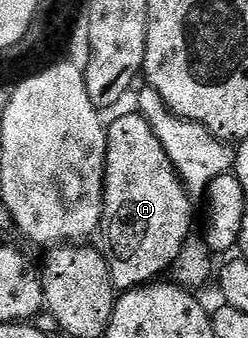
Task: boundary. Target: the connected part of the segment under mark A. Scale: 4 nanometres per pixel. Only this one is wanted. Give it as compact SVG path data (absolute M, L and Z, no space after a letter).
M131 112L122 114L114 123L109 123L106 131L106 175L100 234L101 237L106 237L104 253L106 262L110 265L110 280L115 291L125 292L135 286L145 286L173 267L192 234L190 205L192 199L186 192L186 186L174 171L160 140L156 140L156 132L152 132L148 120L137 112Z

